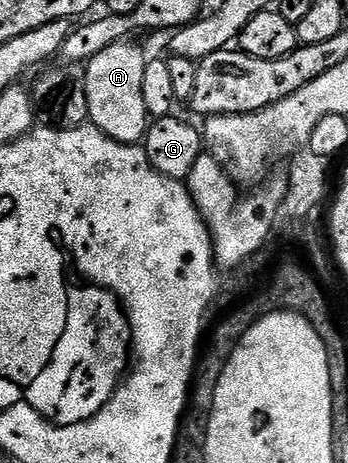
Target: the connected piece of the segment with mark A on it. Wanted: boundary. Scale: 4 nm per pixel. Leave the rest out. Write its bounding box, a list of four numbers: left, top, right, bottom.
[82,40,149,145]

